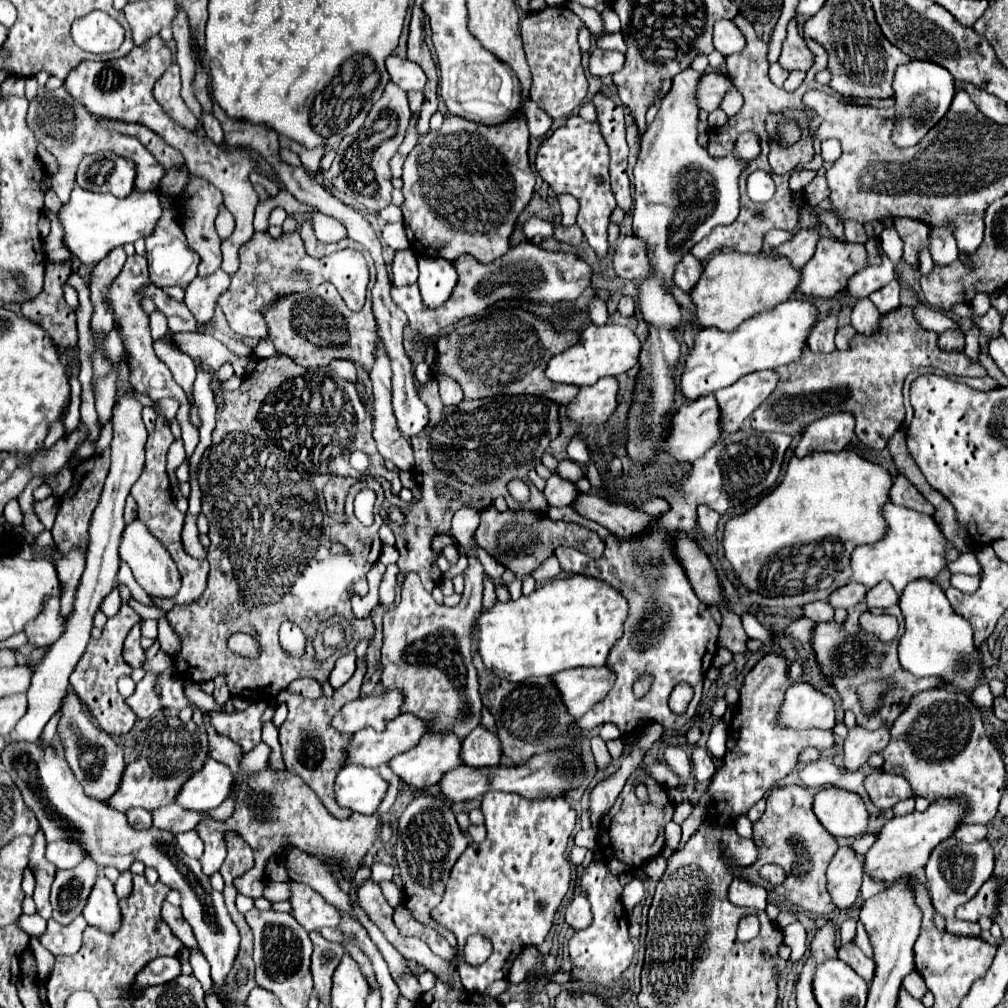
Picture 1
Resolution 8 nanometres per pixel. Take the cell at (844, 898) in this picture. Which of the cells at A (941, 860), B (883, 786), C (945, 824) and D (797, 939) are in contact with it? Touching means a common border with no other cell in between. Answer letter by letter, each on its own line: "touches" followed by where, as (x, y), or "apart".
A: apart
B: apart
C: touches (862, 866)
D: apart

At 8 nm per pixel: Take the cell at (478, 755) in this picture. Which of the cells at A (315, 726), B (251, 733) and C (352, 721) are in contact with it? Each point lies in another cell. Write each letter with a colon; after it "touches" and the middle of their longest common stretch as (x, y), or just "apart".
A: apart
B: apart
C: apart

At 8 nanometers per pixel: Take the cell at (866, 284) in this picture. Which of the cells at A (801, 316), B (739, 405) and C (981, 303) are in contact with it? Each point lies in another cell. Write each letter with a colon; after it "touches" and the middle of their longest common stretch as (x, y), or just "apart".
A: apart
B: apart
C: apart

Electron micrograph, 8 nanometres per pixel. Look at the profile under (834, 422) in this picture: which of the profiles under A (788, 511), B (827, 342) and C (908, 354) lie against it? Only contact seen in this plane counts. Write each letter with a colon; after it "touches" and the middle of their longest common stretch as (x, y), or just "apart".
A: touches (821, 451)
B: apart
C: touches (835, 413)

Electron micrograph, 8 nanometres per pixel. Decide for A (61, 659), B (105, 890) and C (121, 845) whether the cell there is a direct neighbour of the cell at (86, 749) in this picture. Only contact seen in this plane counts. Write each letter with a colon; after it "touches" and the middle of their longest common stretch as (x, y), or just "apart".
A: touches (62, 698)
B: apart
C: touches (80, 783)

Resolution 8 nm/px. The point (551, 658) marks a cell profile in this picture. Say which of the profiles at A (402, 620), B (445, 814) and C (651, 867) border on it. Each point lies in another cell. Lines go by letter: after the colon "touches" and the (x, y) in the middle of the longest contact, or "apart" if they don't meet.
A: touches (474, 630)
B: apart
C: apart

